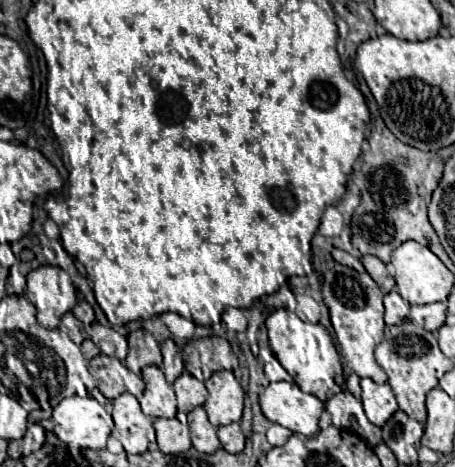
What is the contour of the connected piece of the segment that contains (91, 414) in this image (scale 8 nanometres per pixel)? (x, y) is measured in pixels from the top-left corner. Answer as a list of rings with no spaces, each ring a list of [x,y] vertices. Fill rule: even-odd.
[[[94,397],[62,399],[54,411],[54,435],[64,443],[74,443],[82,449],[104,449],[114,428],[110,413]]]

